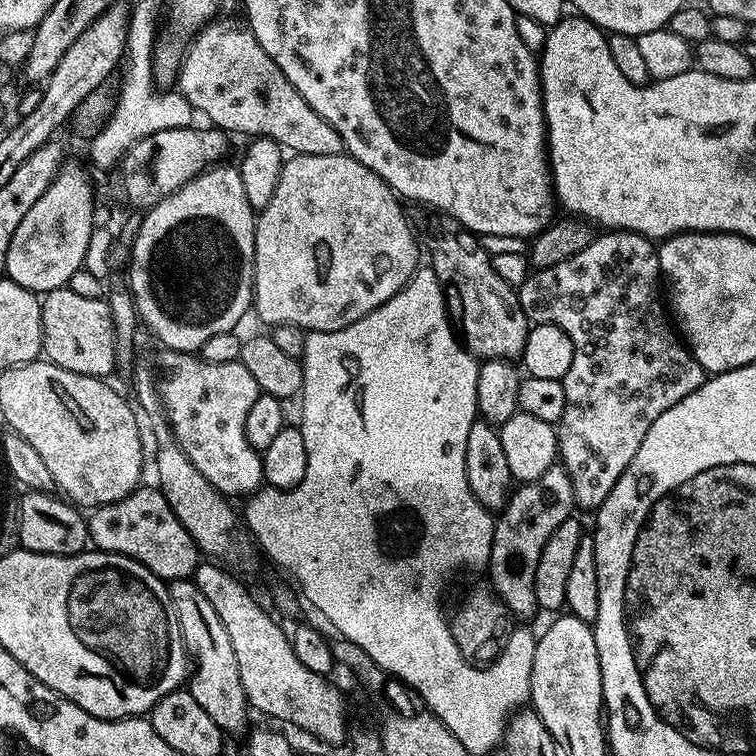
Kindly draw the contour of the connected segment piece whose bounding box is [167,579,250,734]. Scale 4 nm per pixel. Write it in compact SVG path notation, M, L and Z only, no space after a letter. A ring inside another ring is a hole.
M191 579L173 580L167 585L173 608L177 614L184 648L194 667L190 672L190 691L194 702L214 718L225 734L240 732L248 720L250 705L242 690L242 678L238 674L238 658L234 658L234 646L230 646L230 634L222 626L222 618L214 614L214 606L206 602L206 594L198 590Z

